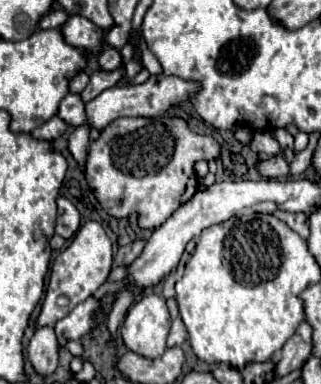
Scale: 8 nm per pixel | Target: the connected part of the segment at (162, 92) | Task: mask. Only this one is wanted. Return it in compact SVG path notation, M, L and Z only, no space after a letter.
M166 74L150 76L144 84L114 86L114 88L104 90L100 96L96 96L92 102L86 104L86 124L90 128L102 130L112 120L122 118L122 116L142 116L142 118L162 116L172 106L190 100L198 90L200 90L200 82L192 82L192 80L184 80L184 78L176 78L176 76L166 76Z

